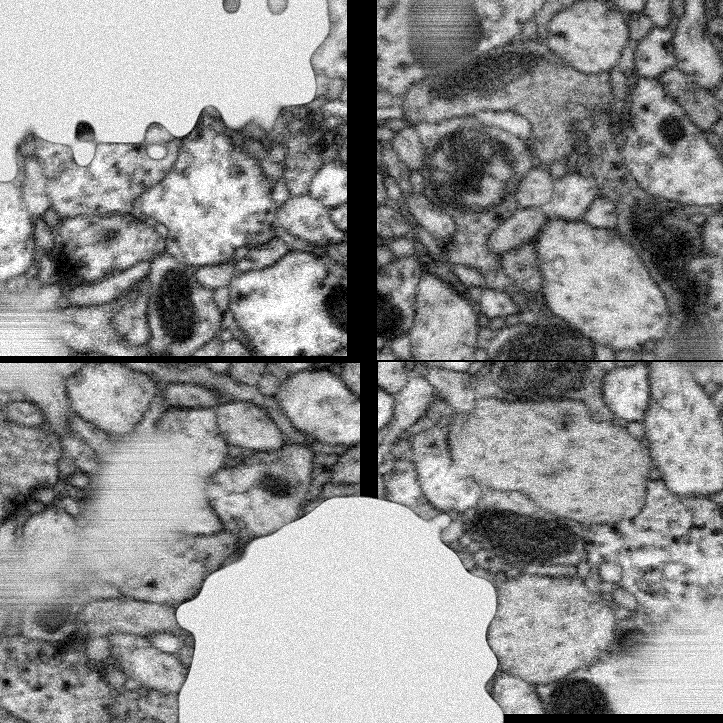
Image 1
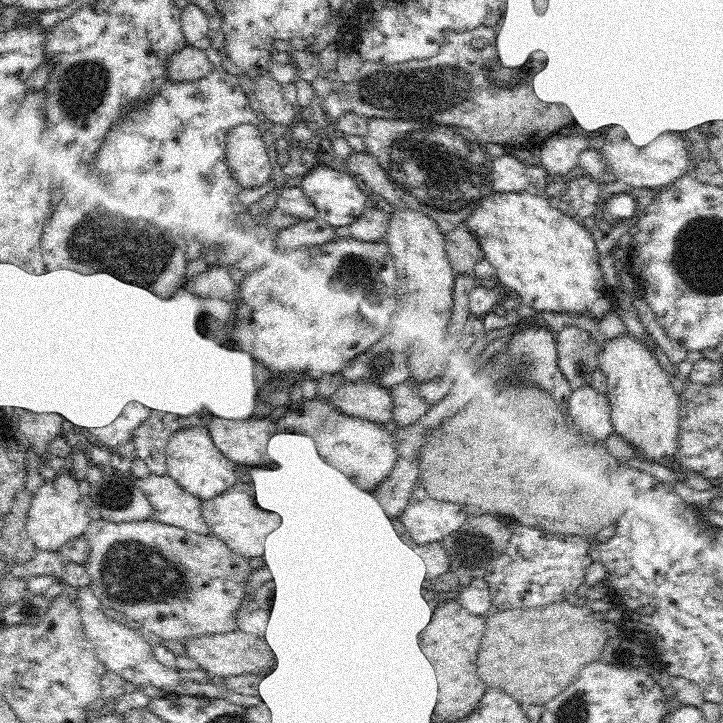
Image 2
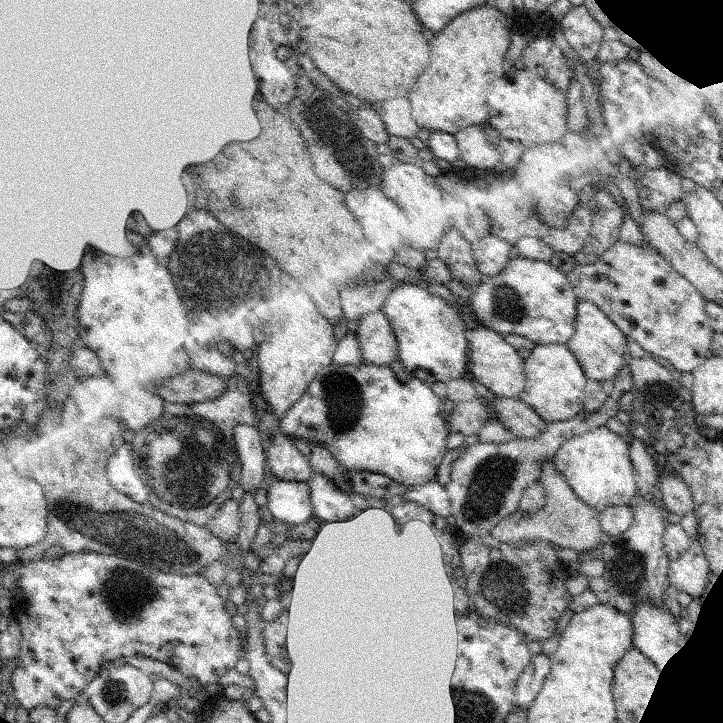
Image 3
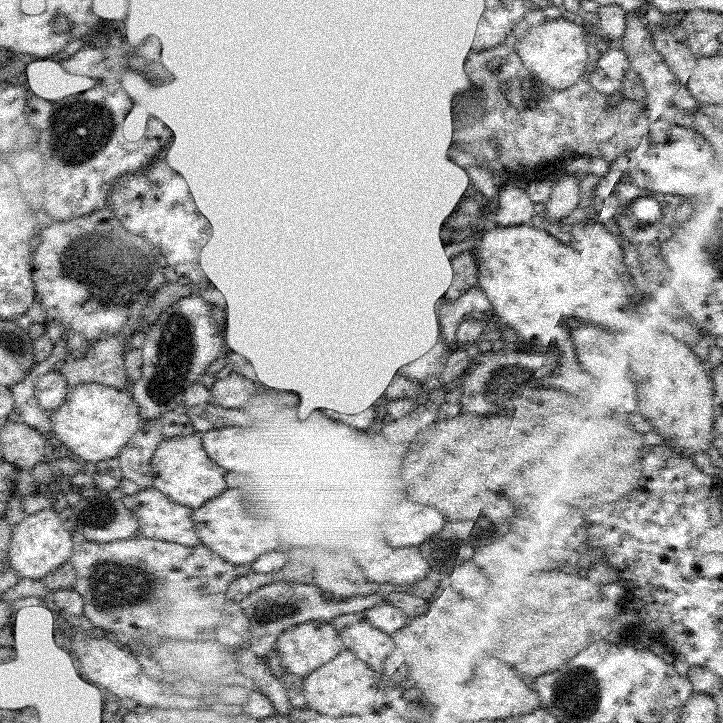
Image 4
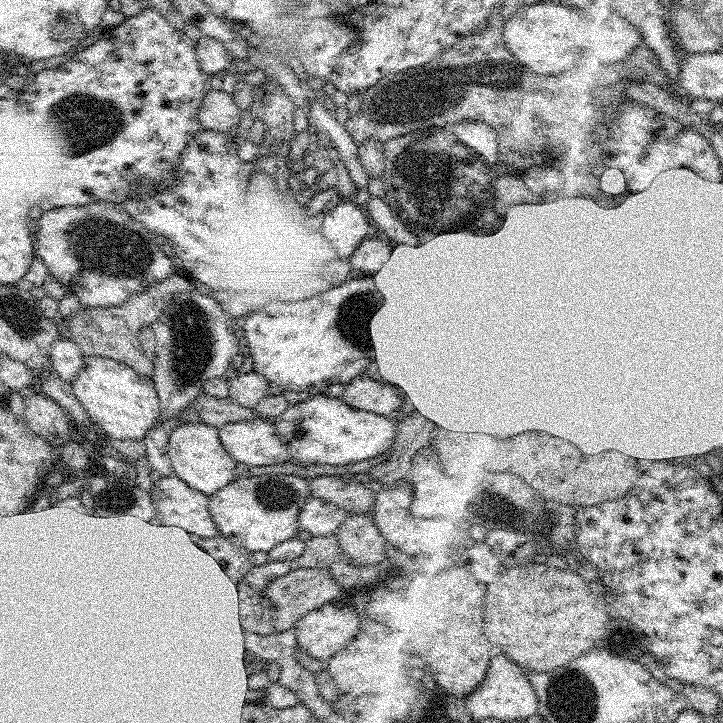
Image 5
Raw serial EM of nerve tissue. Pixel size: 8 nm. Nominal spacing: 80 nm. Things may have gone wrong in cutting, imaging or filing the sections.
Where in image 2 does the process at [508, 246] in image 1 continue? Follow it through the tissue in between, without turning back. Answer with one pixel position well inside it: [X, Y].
[464, 252]

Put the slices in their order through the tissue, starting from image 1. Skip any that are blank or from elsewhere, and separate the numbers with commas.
1, 3, 5, 4, 2

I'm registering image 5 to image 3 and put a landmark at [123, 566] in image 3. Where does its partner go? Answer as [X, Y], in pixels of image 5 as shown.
[419, 59]

